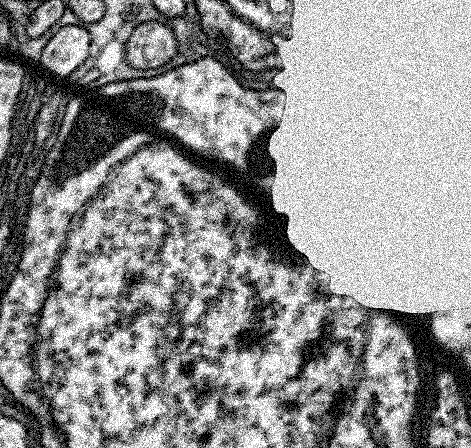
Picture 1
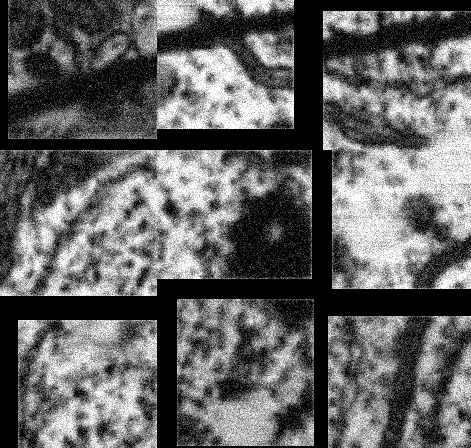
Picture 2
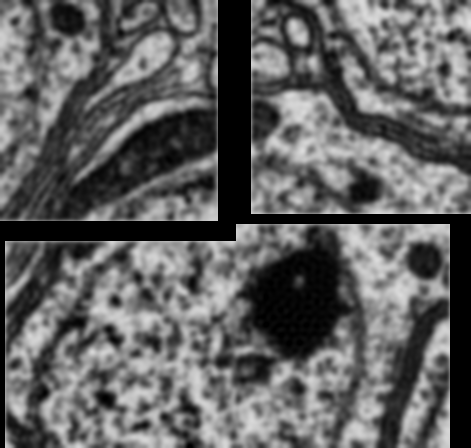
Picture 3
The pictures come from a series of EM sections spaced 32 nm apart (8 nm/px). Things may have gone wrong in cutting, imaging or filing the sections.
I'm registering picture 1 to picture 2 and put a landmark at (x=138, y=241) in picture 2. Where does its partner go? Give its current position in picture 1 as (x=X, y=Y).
(x=153, y=210)

